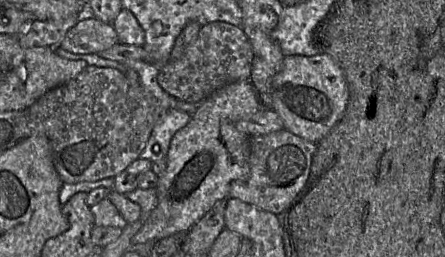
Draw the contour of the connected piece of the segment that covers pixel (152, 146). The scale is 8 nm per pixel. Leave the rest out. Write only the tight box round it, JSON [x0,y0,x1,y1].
[140,108,191,161]

